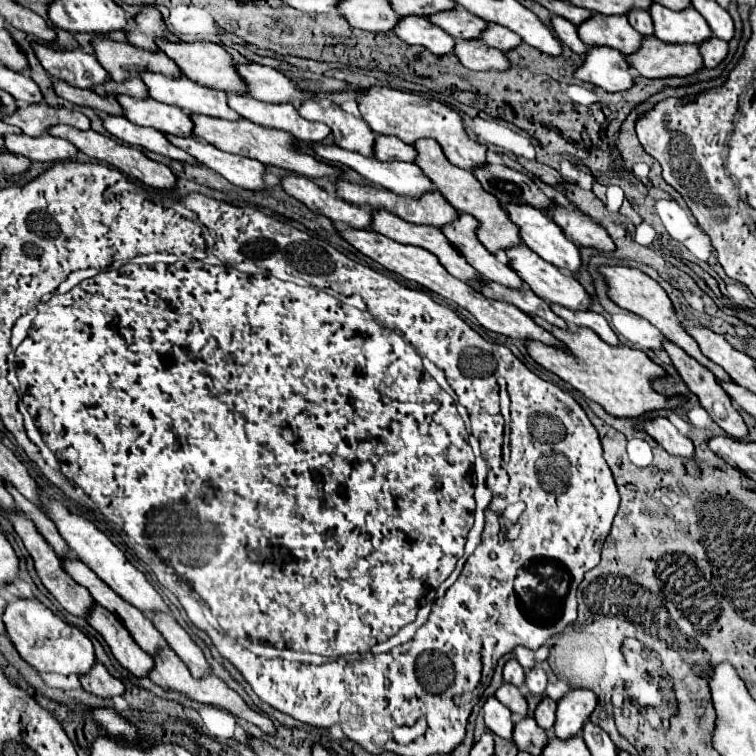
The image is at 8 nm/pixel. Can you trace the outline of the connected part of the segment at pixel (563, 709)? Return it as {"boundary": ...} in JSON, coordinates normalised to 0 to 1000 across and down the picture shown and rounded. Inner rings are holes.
{"boundary":[[[753,911],[737,927],[737,951],[731,970],[739,978],[758,975],[769,967],[771,956],[779,951],[790,933],[790,919],[779,911]]]}

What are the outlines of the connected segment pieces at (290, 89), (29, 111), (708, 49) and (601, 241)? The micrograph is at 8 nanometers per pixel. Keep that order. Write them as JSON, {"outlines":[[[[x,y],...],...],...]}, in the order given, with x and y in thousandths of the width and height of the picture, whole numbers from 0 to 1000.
{"outlines":[[[[329,83],[329,86],[316,86],[316,97],[321,97],[321,104],[327,107],[329,126],[343,134],[401,136],[403,131],[409,131],[401,120],[396,120],[388,104],[382,104],[377,97],[366,91]]],[[[62,136],[25,139],[25,144],[15,155],[9,155],[9,163],[25,168],[38,181],[54,181],[57,176],[62,176],[65,168],[78,163],[94,165],[107,173],[115,173],[120,168],[118,157],[110,149],[91,144],[70,144]]],[[[946,49],[925,57],[922,62],[925,62],[925,70],[930,75],[933,89],[951,86],[962,73],[962,54],[954,54],[954,52],[946,52]]],[[[734,271],[729,279],[731,279],[734,295],[747,306],[747,311],[758,321],[766,321],[771,327],[782,327],[782,329],[790,329],[798,335],[813,332],[813,321],[798,300],[787,298],[784,292],[774,290],[771,284],[763,284],[763,282],[747,276],[745,271]]]]}

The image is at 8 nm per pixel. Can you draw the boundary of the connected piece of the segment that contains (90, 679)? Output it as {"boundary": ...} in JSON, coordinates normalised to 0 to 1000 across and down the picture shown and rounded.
{"boundary":[[[126,877],[120,890],[110,893],[104,898],[107,898],[110,911],[128,922],[149,922],[149,919],[165,917],[165,906],[157,898],[152,898],[134,877]]]}

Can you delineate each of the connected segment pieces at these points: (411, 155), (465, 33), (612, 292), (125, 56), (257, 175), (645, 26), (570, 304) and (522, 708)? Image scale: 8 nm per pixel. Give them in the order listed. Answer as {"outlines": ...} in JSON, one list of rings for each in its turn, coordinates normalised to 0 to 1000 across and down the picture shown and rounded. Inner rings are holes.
{"outlines":[[[[501,179],[496,187],[496,208],[501,208],[501,213],[549,213],[552,208],[552,197],[546,197],[544,192],[522,184],[522,181],[512,181],[512,179]]],[[[612,9],[573,17],[565,25],[602,52],[631,52],[634,44],[642,38],[642,28],[636,28]]],[[[795,353],[795,361],[800,364],[803,377],[806,377],[806,393],[808,393],[819,406],[824,406],[824,409],[829,409],[829,411],[835,411],[835,414],[840,414],[840,417],[856,422],[856,425],[858,425],[861,430],[866,430],[888,454],[893,454],[893,456],[901,459],[909,470],[914,470],[919,478],[925,478],[927,483],[933,483],[933,488],[938,488],[951,504],[956,504],[956,507],[964,504],[964,507],[967,507],[967,499],[962,499],[962,493],[959,493],[956,488],[951,488],[951,483],[946,483],[943,478],[938,478],[938,475],[927,467],[922,451],[903,435],[903,430],[901,430],[901,425],[898,425],[898,419],[896,419],[896,414],[893,414],[893,406],[890,406],[885,390],[877,385],[877,380],[874,380],[869,372],[864,372],[858,364],[848,361],[845,356],[832,356],[832,353]]],[[[123,49],[123,62],[126,62],[131,83],[142,91],[147,104],[152,104],[155,110],[163,110],[173,99],[187,99],[192,94],[216,97],[221,102],[237,102],[239,99],[239,94],[234,91],[231,81],[226,81],[216,67],[189,67],[189,65],[176,62],[173,57],[155,57],[155,54],[144,52],[144,49]]],[[[221,179],[221,184],[229,192],[234,192],[237,197],[255,205],[266,218],[292,229],[300,239],[306,239],[313,247],[332,250],[332,253],[348,253],[353,247],[353,242],[348,237],[351,218],[337,213],[337,210],[298,202],[298,200],[287,197],[284,192],[266,187],[266,184],[258,184],[258,181],[226,181],[226,179]]],[[[835,12],[829,17],[829,25],[832,30],[848,44],[848,46],[864,46],[864,38],[861,38],[861,22],[856,15],[851,12]]],[[[689,324],[689,327],[681,327],[681,329],[673,329],[671,332],[671,340],[673,340],[673,348],[676,353],[684,358],[684,364],[702,380],[702,385],[726,398],[726,401],[737,401],[737,403],[745,403],[750,409],[779,409],[782,406],[782,390],[771,382],[771,377],[758,366],[758,364],[750,364],[745,358],[739,358],[734,351],[724,348],[721,343],[716,343],[710,335],[705,335],[700,327]]],[[[665,903],[665,906],[657,911],[655,922],[657,922],[668,935],[673,935],[679,943],[694,948],[694,943],[697,943],[697,927],[694,927],[689,911],[684,911],[681,906]]]]}

